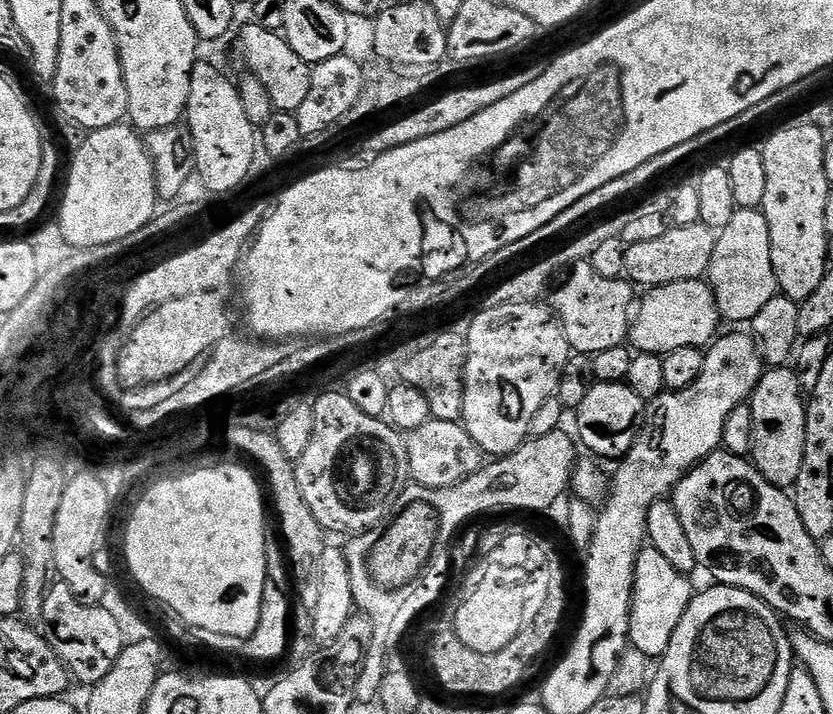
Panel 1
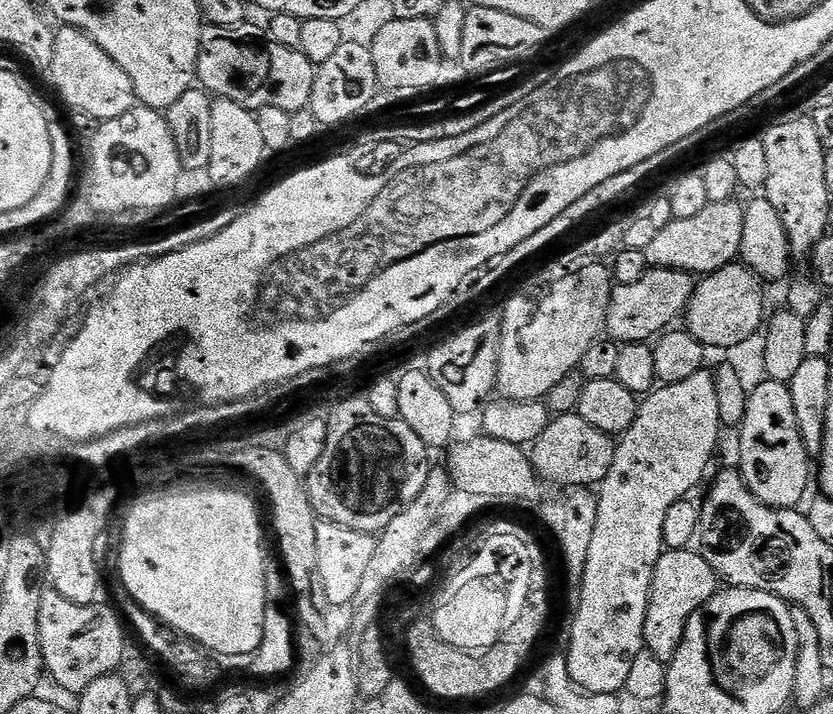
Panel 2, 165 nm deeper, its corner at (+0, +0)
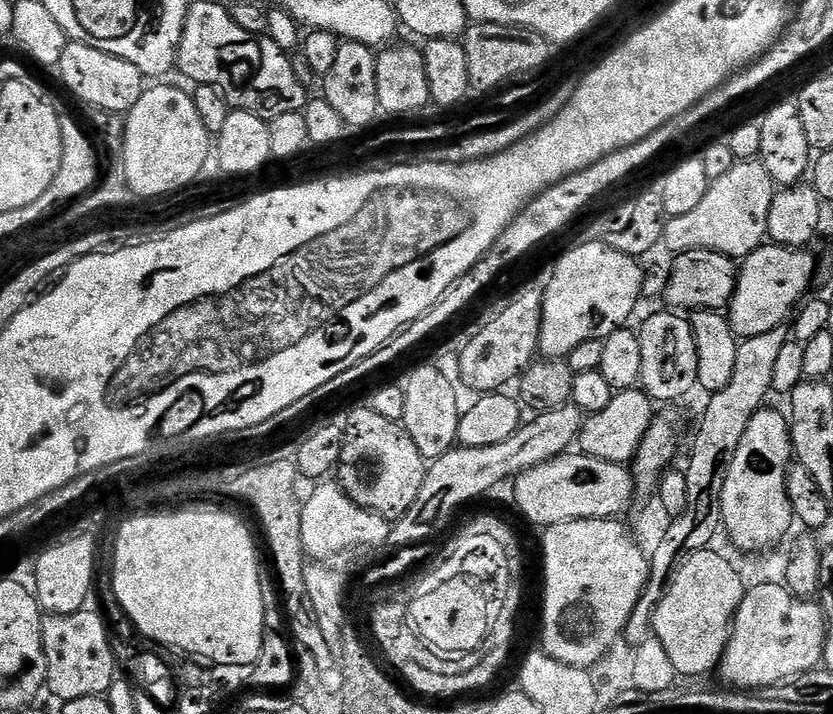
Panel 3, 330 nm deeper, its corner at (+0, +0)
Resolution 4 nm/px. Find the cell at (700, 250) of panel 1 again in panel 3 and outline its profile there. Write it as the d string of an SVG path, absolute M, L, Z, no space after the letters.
M759 159L736 160L722 174L722 178L711 181L706 190L706 198L690 210L690 214L678 214L671 217L664 226L663 247L669 248L672 254L689 252L690 250L714 250L723 256L743 258L749 256L755 248L765 243L768 235L768 223L770 222L770 208L776 197L778 185L776 179L766 170L766 166L760 163Z

